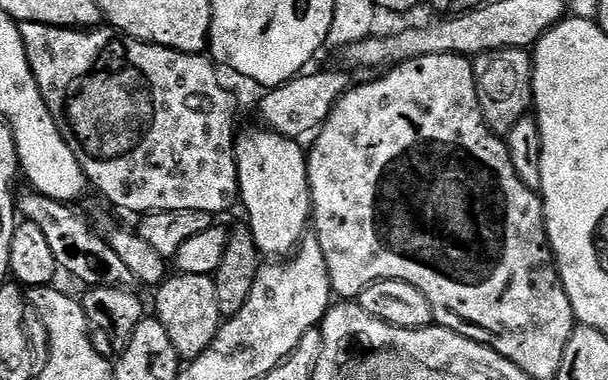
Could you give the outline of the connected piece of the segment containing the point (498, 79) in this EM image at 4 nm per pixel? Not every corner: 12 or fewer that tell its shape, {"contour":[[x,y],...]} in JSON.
{"contour":[[526,49],[474,58],[487,126],[513,131],[533,105]]}

